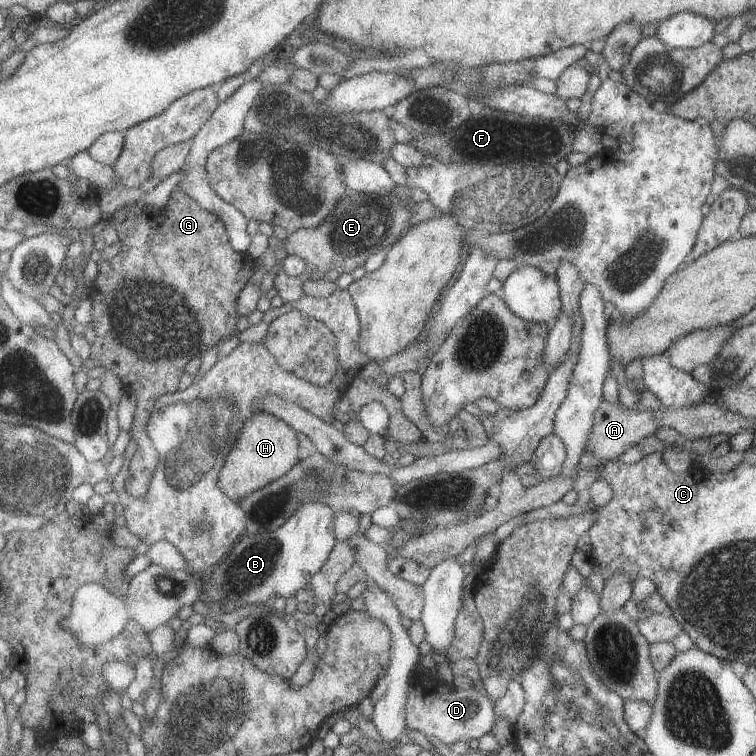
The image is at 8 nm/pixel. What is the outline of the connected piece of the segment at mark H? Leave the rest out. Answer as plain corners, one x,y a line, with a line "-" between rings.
261,411
246,422
244,432
221,472
221,486
226,494
240,503
248,494
292,472
305,454
296,428
276,414

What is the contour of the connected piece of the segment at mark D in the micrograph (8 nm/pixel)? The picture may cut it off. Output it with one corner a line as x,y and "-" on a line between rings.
419,666
410,680
410,699
408,700
408,728
424,733
426,737
438,738
443,746
456,742
481,740
482,736
490,733
494,726
496,714
490,695
482,694
478,688
469,690
458,689
441,679
438,672
430,672

